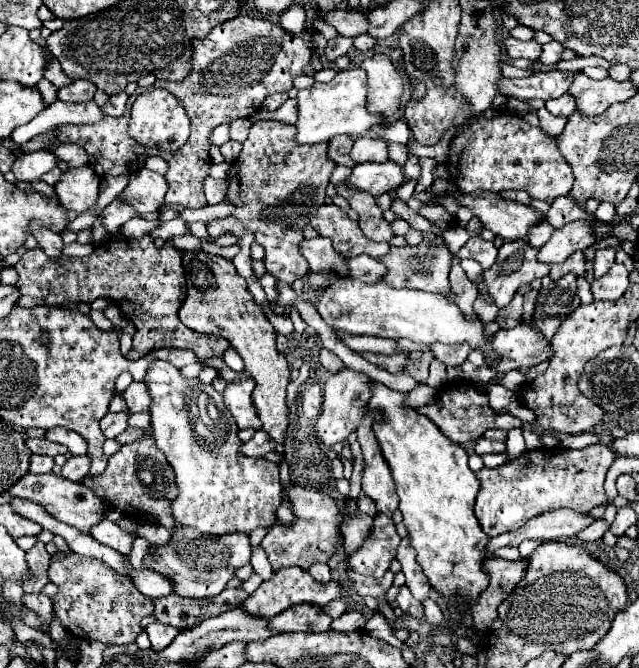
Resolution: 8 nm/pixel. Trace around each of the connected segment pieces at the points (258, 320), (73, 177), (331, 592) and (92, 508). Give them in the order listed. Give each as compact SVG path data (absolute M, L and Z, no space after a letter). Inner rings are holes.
M183 251L183 267L191 281L187 281L187 297L179 309L181 323L193 331L223 335L237 349L245 369L257 383L253 391L253 403L259 419L263 421L263 431L267 431L277 441L275 451L283 453L283 437L287 431L285 389L289 383L289 363L275 347L273 325L253 301L245 279L237 273L231 261L205 251Z
M93 167L67 169L61 181L55 185L61 205L77 215L93 211L99 199L99 177Z
M287 567L287 569L273 573L273 577L269 581L263 581L259 585L259 589L253 595L249 595L245 599L245 603L241 603L241 611L245 611L247 615L265 615L265 619L273 619L275 615L279 615L281 611L285 611L293 605L309 603L309 605L325 607L325 603L329 603L331 599L337 599L341 595L343 595L343 589L339 587L337 581L321 585L307 571L301 571L299 567Z
M27 473L9 489L9 495L11 497L29 499L29 501L35 501L35 503L43 505L55 519L59 519L59 521L63 521L67 525L77 527L85 535L91 531L91 527L101 523L101 519L107 519L105 503L91 489L87 489L81 483L73 483L69 479L57 477L55 473L45 473L45 475Z

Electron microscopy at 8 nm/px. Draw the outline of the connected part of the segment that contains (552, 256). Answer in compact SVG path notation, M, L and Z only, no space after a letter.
M579 219L579 221L567 223L563 229L555 229L549 243L539 249L537 261L545 263L545 265L563 263L573 251L577 251L577 249L583 251L593 241L595 241L595 235L591 231L589 221Z

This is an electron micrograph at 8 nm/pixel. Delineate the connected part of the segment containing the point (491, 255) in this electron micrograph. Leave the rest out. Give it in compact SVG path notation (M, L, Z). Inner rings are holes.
M473 235L455 255L461 259L475 259L483 269L489 269L497 259L497 247L493 241L483 241L481 237Z

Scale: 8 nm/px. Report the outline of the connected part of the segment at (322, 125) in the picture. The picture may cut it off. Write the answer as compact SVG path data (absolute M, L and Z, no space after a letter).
M359 67L343 69L329 83L315 83L311 89L303 89L297 93L297 135L295 141L305 143L321 143L329 141L335 135L349 135L351 139L363 137L373 125L381 123L381 115L371 115L365 109L367 97L367 75Z

